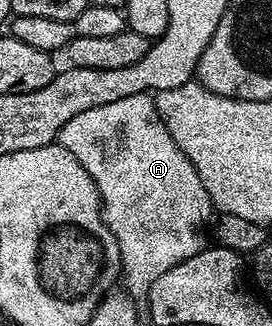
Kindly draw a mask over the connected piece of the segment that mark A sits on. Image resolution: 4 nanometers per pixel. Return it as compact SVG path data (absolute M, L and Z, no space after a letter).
M152 94L119 97L119 101L111 101L111 105L99 105L95 109L87 109L87 113L78 113L77 116L71 117L71 121L67 121L67 125L63 125L63 129L57 134L56 142L60 143L63 149L67 149L67 153L75 156L79 165L83 165L83 169L87 169L91 181L95 181L97 191L101 195L101 214L104 215L105 224L111 229L111 233L119 245L123 283L125 279L123 287L128 294L134 297L148 296L151 285L155 281L159 281L159 277L163 277L163 273L167 273L167 269L175 269L175 265L179 265L179 261L187 261L187 257L195 257L195 253L205 250L207 246L205 226L208 225L209 218L211 218L211 223L215 215L213 202L207 189L203 189L203 181L199 181L199 173L195 169L195 165L191 165L191 161L183 153L183 149L179 149L179 145L175 145L175 137L171 137L171 133L167 133L167 125L163 125L163 121L159 117Z

